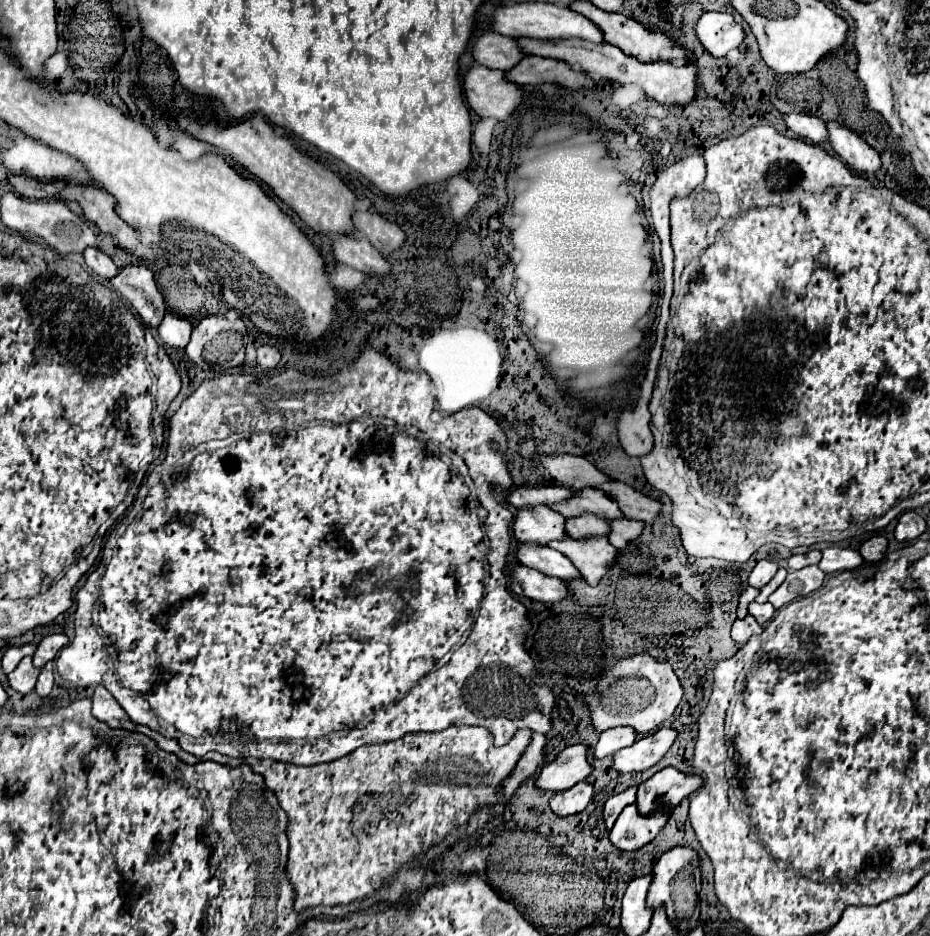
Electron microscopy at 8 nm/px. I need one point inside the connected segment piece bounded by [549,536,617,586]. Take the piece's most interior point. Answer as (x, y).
(592, 556)

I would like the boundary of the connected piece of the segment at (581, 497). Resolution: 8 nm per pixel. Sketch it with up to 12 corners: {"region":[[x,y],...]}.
{"region":[[599,488],[579,490],[555,504],[565,518],[595,514],[623,518],[617,502]]}

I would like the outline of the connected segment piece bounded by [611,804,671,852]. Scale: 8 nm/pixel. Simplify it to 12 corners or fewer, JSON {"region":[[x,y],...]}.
{"region":[[631,804],[611,828],[611,842],[639,850],[667,824],[667,814],[643,814]]}

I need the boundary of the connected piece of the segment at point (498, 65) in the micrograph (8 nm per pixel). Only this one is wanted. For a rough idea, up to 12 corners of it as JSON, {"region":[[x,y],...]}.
{"region":[[483,34],[473,56],[493,70],[511,70],[527,54],[515,38]]}

